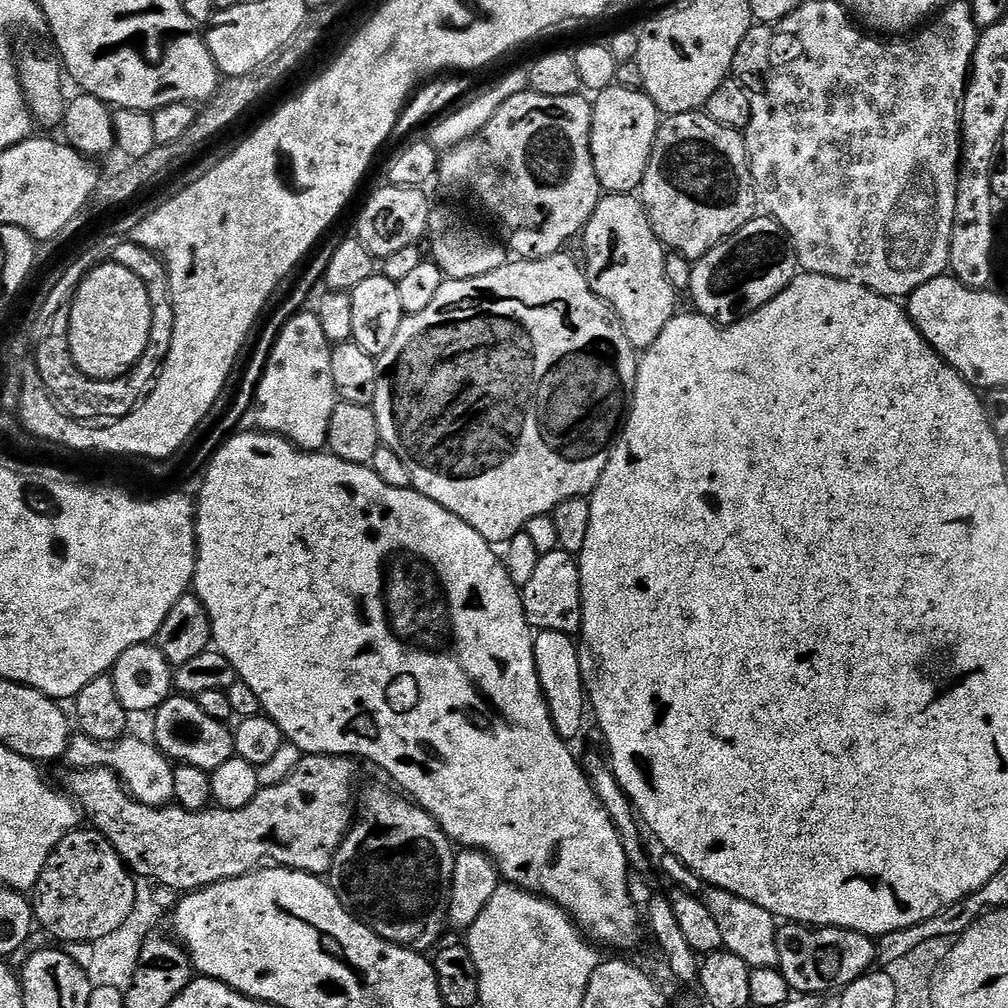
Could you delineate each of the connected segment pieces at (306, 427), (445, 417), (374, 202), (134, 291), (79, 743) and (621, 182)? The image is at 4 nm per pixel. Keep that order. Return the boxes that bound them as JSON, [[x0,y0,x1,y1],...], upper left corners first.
[[255,310,338,452],[370,251,638,546],[354,187,432,258],[68,261,152,381],[66,731,174,808],[590,86,662,194]]

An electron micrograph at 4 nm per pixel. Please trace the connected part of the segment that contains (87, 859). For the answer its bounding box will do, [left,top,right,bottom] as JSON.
[30,831,138,945]

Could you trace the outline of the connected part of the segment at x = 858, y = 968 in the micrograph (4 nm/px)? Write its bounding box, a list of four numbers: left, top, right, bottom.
[776,922,878,994]

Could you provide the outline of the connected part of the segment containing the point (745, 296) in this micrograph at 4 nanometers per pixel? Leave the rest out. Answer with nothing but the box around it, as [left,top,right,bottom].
[690,214,798,326]

